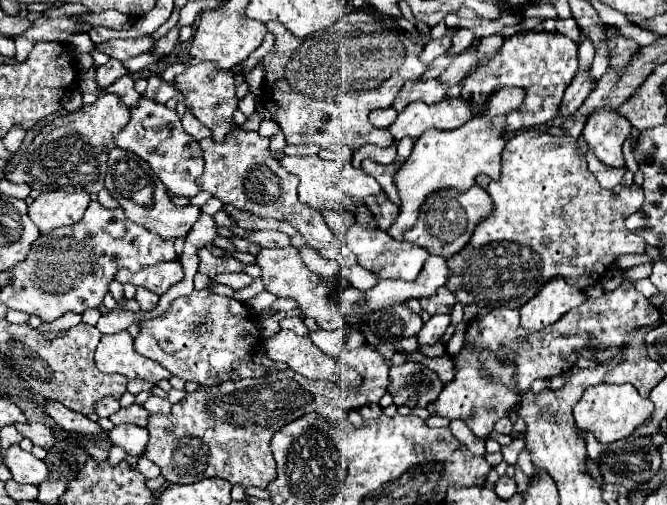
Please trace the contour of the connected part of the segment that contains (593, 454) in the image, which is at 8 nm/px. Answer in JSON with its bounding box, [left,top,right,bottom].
[578,430,606,462]

